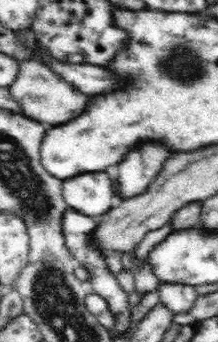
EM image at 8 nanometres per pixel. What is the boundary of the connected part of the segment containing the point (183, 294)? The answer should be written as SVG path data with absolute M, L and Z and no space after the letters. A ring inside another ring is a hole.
M160 282L156 290L159 295L159 303L173 314L189 311L199 295L195 286L181 282Z

